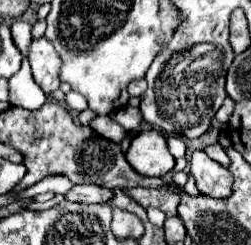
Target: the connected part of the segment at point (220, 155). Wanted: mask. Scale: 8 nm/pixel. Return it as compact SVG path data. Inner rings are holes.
M219 143L205 147L205 153L207 153L211 159L215 159L217 163L221 163L223 167L229 167L229 165L231 165L231 159L229 159L229 155L225 153L225 149L223 149Z

